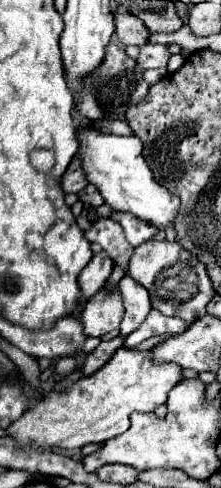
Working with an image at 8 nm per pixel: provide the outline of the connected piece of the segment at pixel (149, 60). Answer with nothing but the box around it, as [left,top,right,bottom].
[137,44,171,68]

